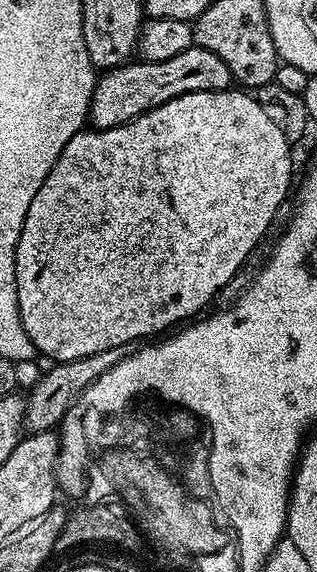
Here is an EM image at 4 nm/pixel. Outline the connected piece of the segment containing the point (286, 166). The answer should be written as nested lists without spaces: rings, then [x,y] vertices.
[[[240,87],[178,95],[178,99],[170,99],[127,121],[125,125],[109,129],[89,128],[74,135],[70,143],[66,143],[62,155],[58,155],[58,163],[54,163],[50,175],[46,175],[46,183],[38,187],[38,195],[34,195],[30,211],[26,211],[26,223],[22,223],[22,235],[16,244],[16,290],[20,318],[37,354],[45,353],[53,357],[53,362],[59,363],[82,359],[98,351],[124,349],[131,341],[140,343],[155,338],[203,314],[209,308],[207,305],[216,296],[219,298],[224,288],[243,270],[240,268],[244,260],[267,235],[280,204],[287,199],[288,188],[292,185],[292,153],[288,149],[291,148],[286,135],[282,135],[280,128],[266,116],[266,111],[258,107],[255,96]]]

